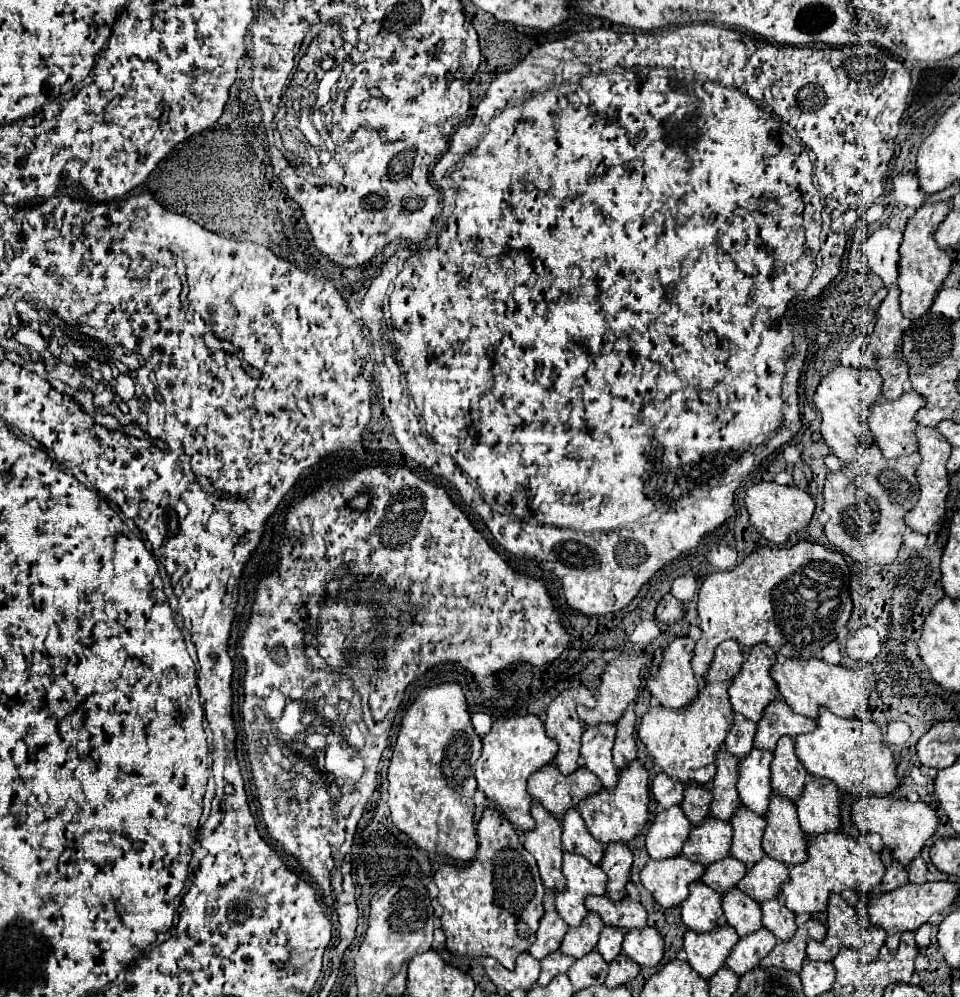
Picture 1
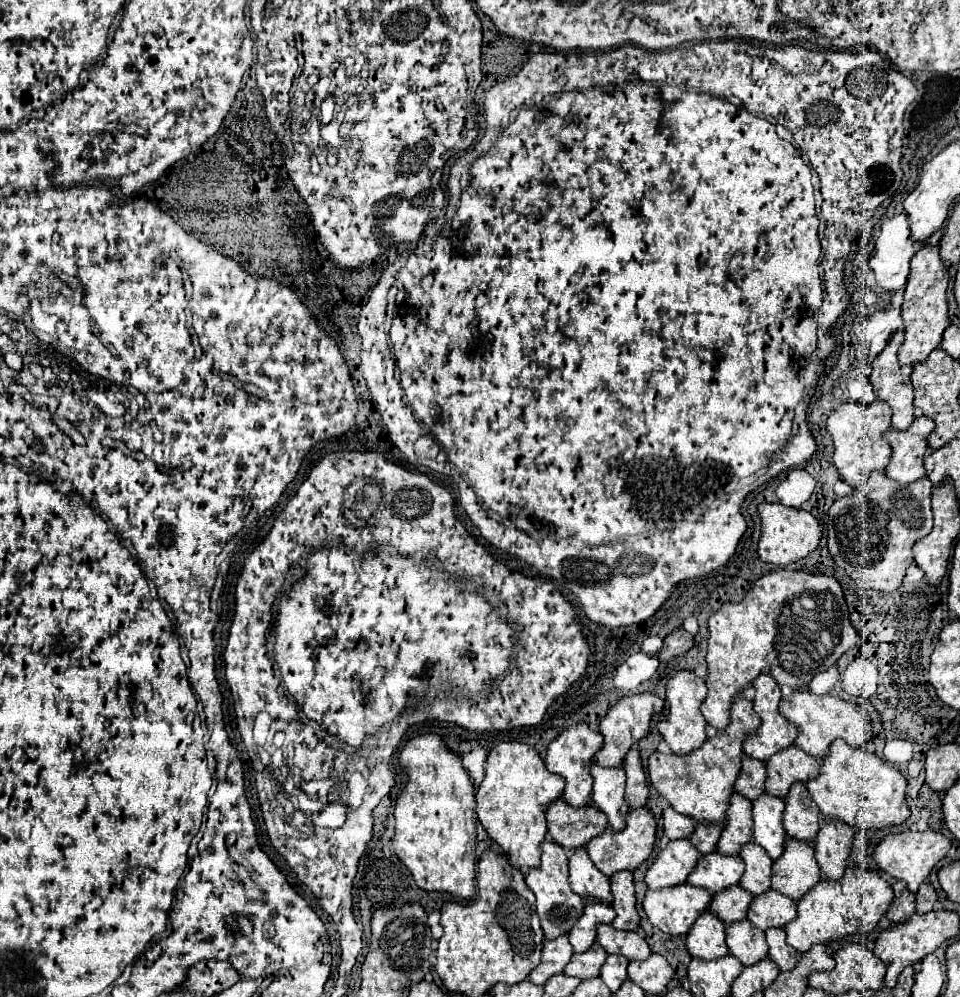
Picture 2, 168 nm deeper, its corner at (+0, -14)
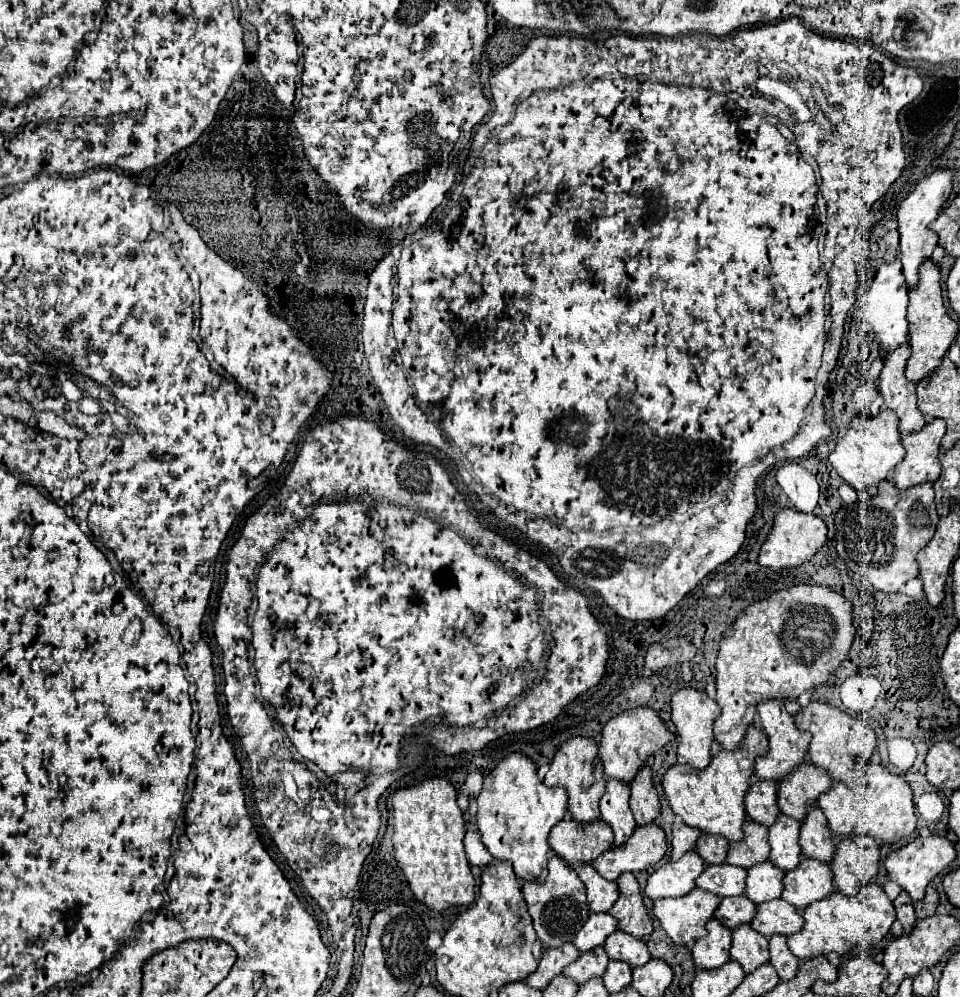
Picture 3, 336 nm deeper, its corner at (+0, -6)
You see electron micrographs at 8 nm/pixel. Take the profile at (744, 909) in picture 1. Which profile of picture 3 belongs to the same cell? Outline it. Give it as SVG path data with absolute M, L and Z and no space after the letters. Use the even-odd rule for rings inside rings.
M741 925L737 927L737 931L733 931L731 959L737 961L749 975L769 961L769 943L763 935L757 935L757 931L753 931L749 925Z

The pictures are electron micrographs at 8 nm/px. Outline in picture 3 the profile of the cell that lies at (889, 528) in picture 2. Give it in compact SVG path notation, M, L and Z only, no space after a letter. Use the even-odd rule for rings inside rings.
M885 481L877 497L861 497L855 505L841 507L835 517L837 553L877 591L897 593L909 579L919 575L915 555L931 541L937 523L939 515L935 511L933 483L897 491L891 481Z

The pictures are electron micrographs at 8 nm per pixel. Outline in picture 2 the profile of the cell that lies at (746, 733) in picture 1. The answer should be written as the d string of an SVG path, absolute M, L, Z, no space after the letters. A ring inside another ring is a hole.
M743 755L743 765L735 781L735 789L741 791L741 795L745 795L747 799L753 799L757 791L765 789L763 783L765 783L765 763L749 755Z

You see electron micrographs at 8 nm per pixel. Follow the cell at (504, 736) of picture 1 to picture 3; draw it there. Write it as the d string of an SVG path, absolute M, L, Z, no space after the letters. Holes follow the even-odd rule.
M523 753L505 757L497 769L493 769L477 797L477 827L481 843L493 855L493 859L509 861L519 881L545 881L549 861L549 831L567 817L567 793L565 789L545 787L537 777L537 767Z

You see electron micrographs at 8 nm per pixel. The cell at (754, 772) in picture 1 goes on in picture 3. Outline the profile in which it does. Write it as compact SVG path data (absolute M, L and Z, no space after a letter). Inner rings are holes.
M779 815L777 823L769 827L769 845L771 845L771 863L781 871L793 871L801 863L799 847L799 829L801 823Z

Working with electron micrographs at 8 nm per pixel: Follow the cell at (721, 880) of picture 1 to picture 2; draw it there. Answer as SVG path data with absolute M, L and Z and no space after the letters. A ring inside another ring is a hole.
M739 885L725 887L723 891L713 893L713 899L709 903L709 911L713 915L717 915L723 923L741 921L747 915L751 899L753 899L753 895L749 895L749 891L741 889Z

